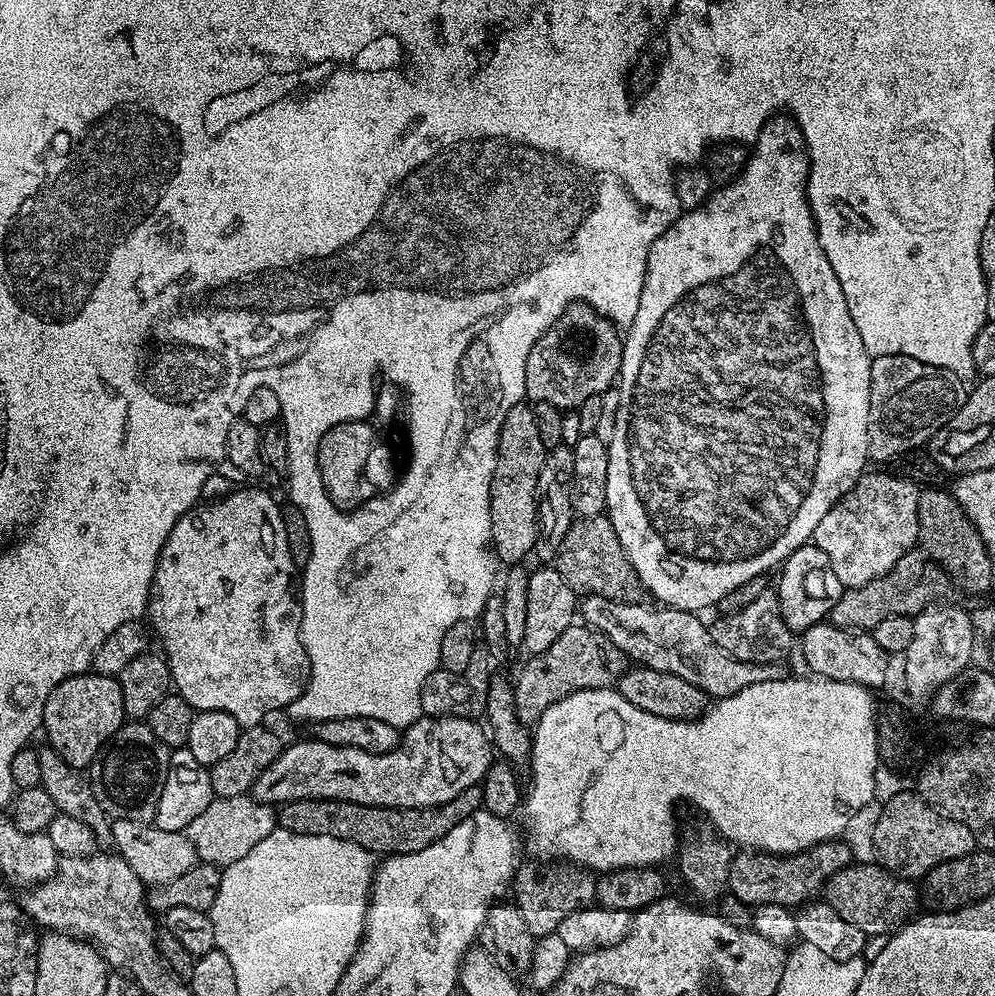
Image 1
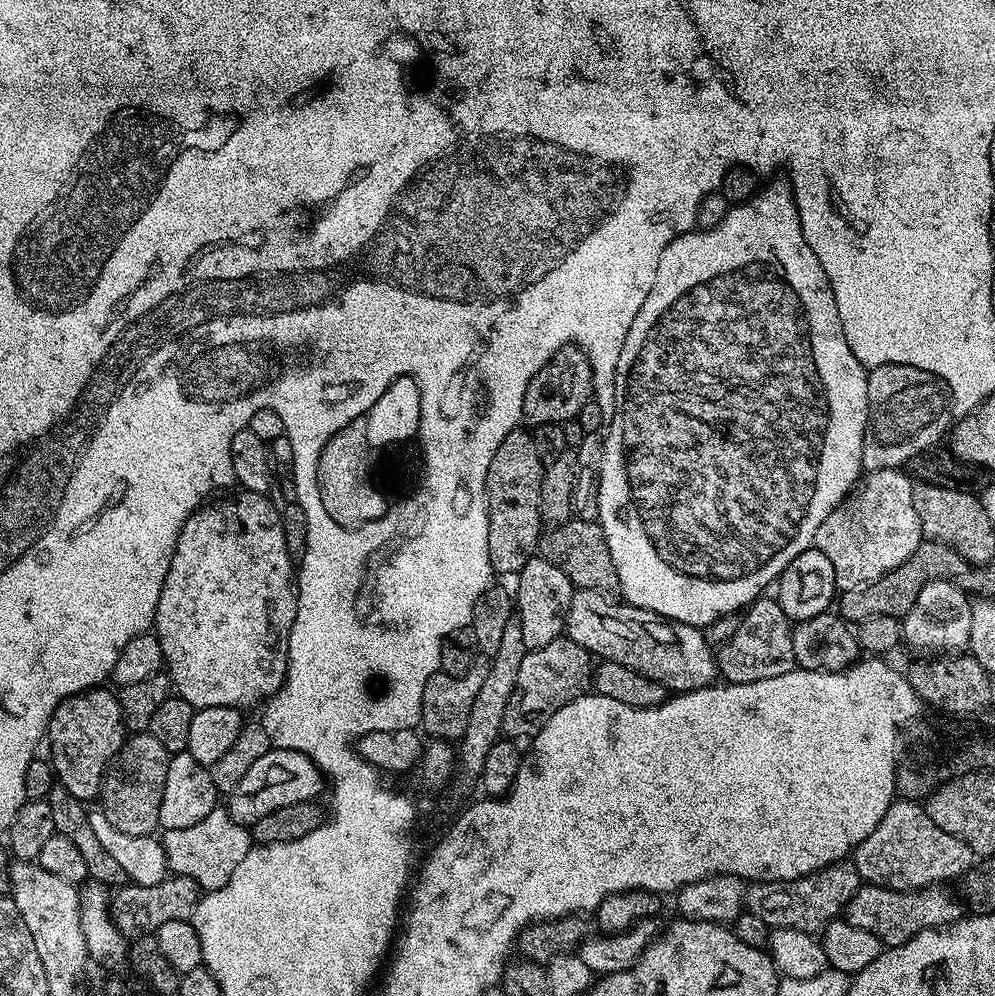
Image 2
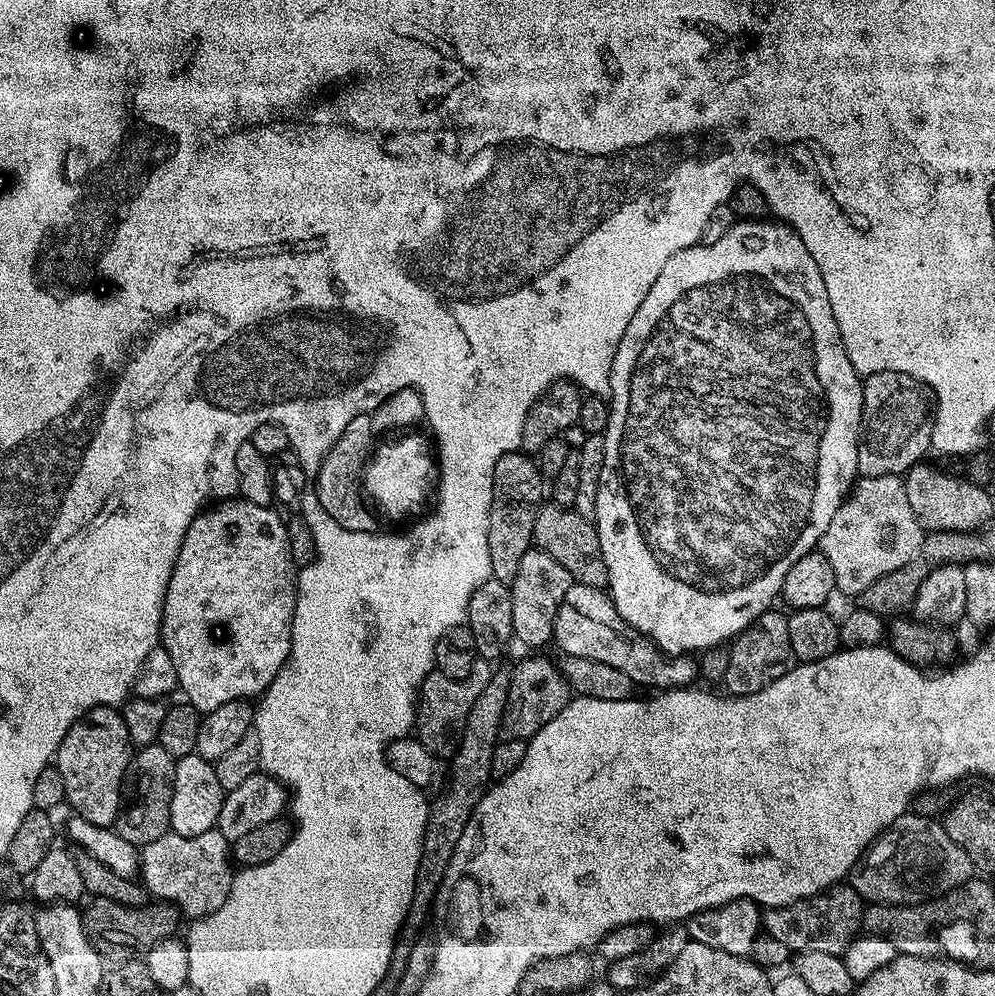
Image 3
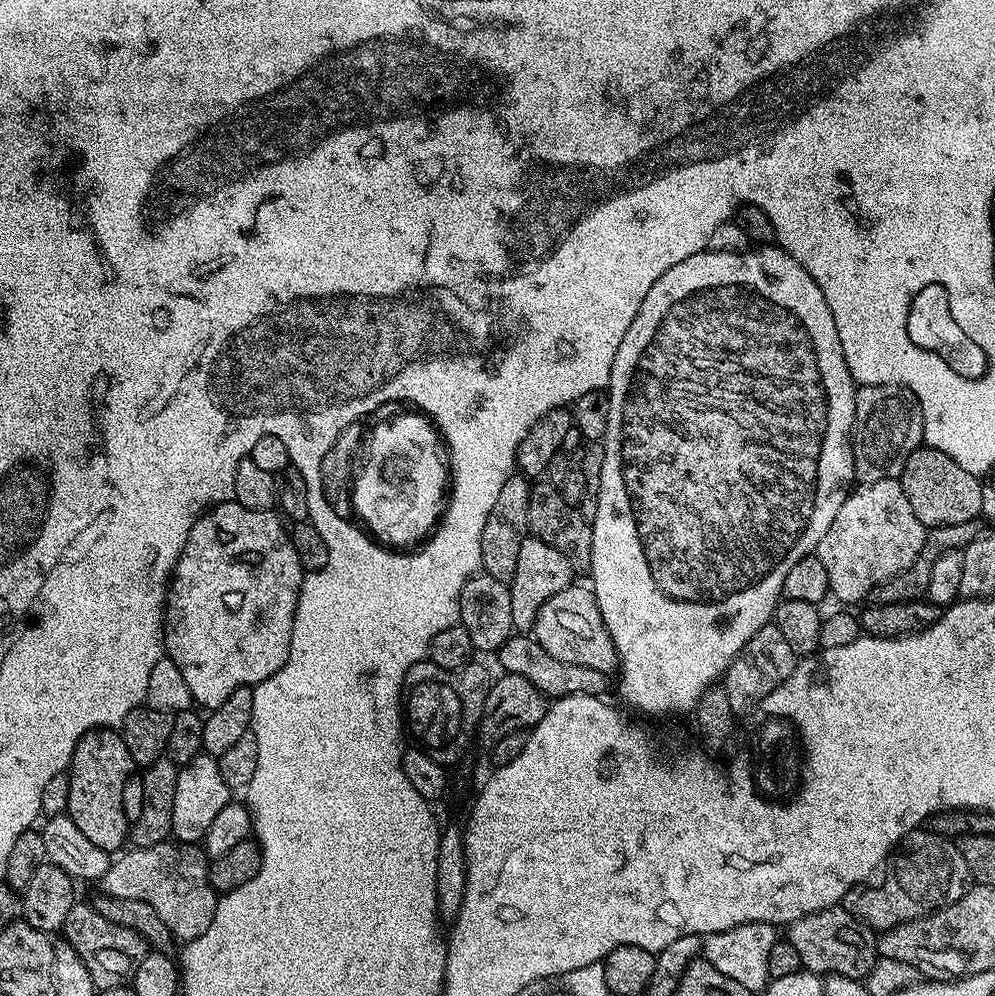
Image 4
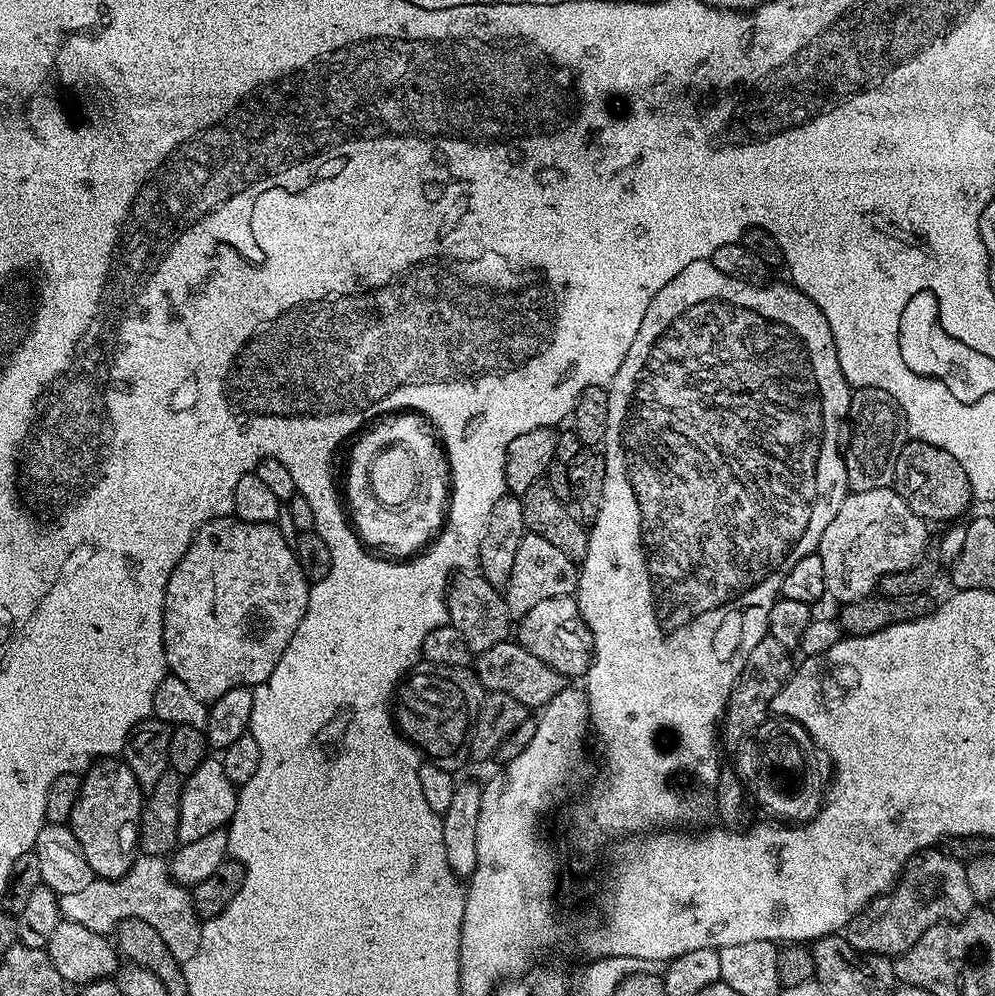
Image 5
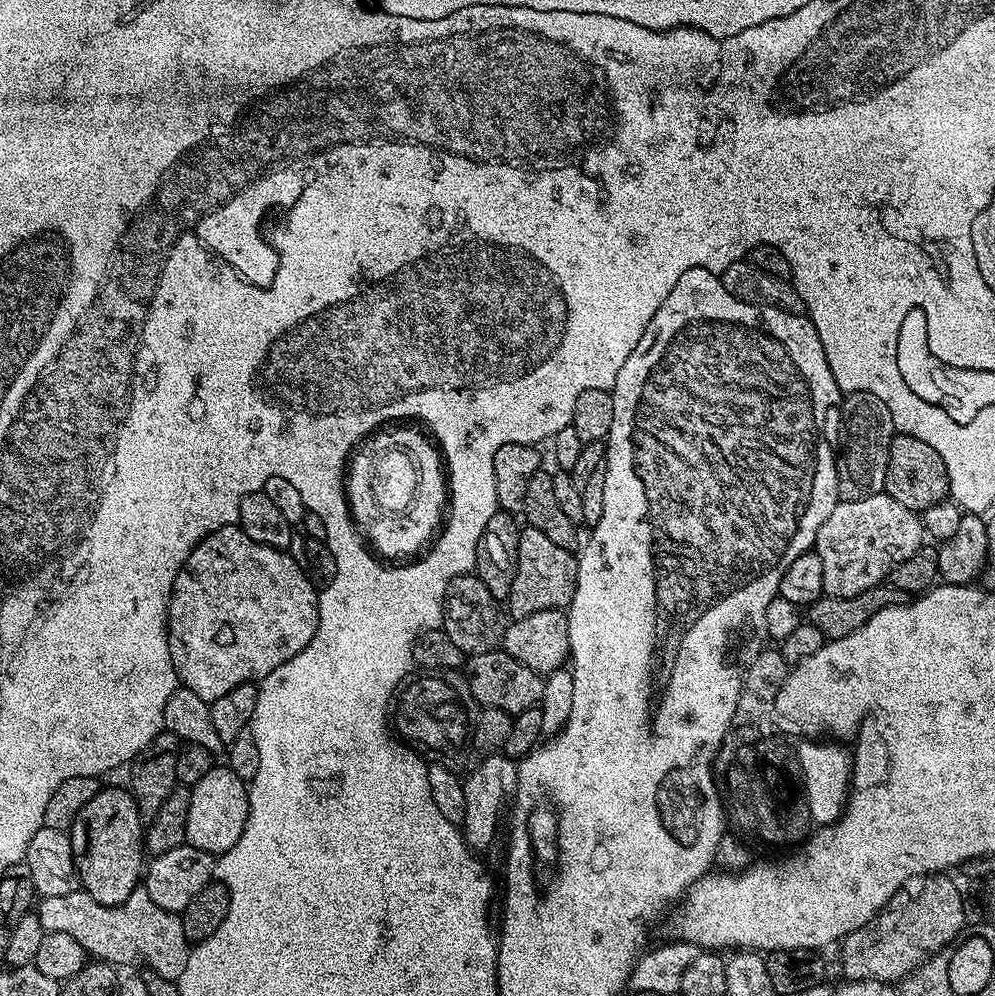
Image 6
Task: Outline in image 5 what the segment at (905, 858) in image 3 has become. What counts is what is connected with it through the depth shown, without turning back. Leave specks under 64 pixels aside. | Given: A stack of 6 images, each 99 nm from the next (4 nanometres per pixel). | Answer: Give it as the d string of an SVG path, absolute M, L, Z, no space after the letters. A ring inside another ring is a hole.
M925 850L917 852L904 863L903 869L891 889L870 901L866 907L861 909L860 913L846 925L842 930L844 939L850 942L858 952L863 952L869 956L886 956L895 958L903 954L930 926L942 924L945 922L955 922L963 920L969 912L973 911L974 901L970 882L966 882L966 870L961 861L956 861L954 857L947 856L940 850Z

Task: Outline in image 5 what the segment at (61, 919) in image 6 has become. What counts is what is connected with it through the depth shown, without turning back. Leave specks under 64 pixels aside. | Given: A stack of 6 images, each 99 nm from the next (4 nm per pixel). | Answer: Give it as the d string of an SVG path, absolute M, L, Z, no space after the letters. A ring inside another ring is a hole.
M137 855L125 876L117 880L93 878L83 890L61 896L60 914L65 920L105 934L115 933L123 920L141 920L158 930L174 959L183 962L198 954L202 917L196 911L191 891L173 880L169 861L163 856Z

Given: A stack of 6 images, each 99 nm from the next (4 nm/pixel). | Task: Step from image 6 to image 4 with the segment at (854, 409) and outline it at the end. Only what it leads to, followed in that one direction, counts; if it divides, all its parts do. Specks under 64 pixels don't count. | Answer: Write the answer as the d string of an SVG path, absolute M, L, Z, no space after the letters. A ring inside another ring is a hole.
M893 384L857 387L851 442L854 474L860 484L897 479L906 466L906 458L924 444L924 419L915 396Z

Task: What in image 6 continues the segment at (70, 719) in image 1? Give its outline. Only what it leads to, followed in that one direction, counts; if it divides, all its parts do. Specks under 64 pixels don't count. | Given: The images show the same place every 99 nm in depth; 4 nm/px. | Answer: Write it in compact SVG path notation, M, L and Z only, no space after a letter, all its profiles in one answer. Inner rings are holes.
M101 787L100 792L94 794L94 798L90 798L90 802L86 802L86 806L82 806L78 818L74 818L70 835L74 862L80 875L81 889L88 892L90 898L94 898L94 902L111 908L118 906L122 902L126 902L126 898L130 898L130 894L141 883L142 873L146 868L146 859L144 860L144 856L146 857L145 831L146 824L141 817L140 807L137 806L135 798L127 787Z

